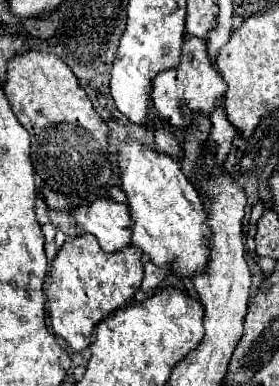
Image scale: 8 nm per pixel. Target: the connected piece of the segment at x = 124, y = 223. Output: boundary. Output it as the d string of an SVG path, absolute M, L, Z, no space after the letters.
M94 199L88 207L74 211L78 225L92 233L100 247L108 253L132 245L132 219L128 219L128 205L110 199Z

